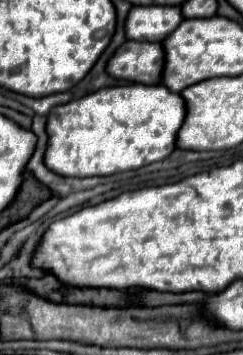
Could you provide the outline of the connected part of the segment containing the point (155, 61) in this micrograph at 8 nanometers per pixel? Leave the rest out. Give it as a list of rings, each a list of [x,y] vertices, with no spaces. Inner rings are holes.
[[[127,40],[123,46],[119,46],[107,64],[107,72],[111,76],[141,84],[161,84],[163,68],[165,68],[163,44],[135,40]]]

